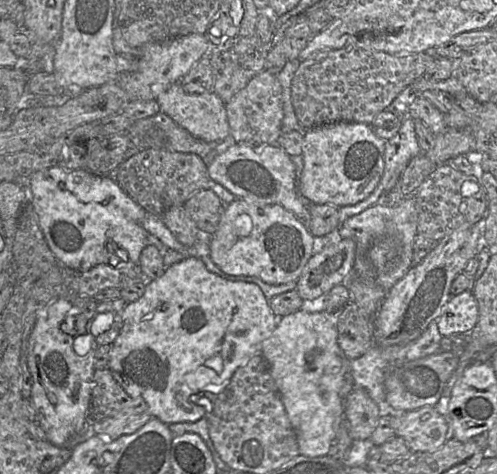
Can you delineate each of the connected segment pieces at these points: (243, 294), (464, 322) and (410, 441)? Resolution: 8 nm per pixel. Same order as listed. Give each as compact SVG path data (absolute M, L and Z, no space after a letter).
M190 256L190 257L185 257L183 260L169 266L166 268L164 273L157 279L148 281L146 286L145 286L145 292L144 294L136 301L127 303L126 306L124 307L123 311L123 325L121 328L121 331L115 341L111 344L111 349L110 349L110 354L109 354L109 362L108 362L108 368L111 371L114 379L120 384L120 386L125 390L125 392L133 399L137 400L142 400L147 411L151 414L152 417L155 417L159 419L161 422L169 425L172 423L181 423L181 422L196 422L200 420L201 418L205 417L206 415L206 408L203 405L198 404L193 400L194 395L203 395L204 393L207 392L221 392L228 383L230 382L232 376L234 375L235 371L240 368L241 366L245 365L254 355L260 353L262 342L267 339L268 337L271 336L273 331L275 330L277 324L278 324L278 319L277 318L282 318L276 316L270 306L270 302L266 299L264 293L262 292L261 288L254 284L254 283L249 283L249 282L244 282L244 281L228 281L225 280L224 278L220 277L219 275L216 275L212 272L210 272L205 264L203 263L202 260Z
M466 290L453 295L437 318L438 330L442 336L467 335L479 318L478 302L472 291Z
M424 406L407 412L392 412L390 424L412 452L428 453L441 448L451 437L447 418L435 407Z

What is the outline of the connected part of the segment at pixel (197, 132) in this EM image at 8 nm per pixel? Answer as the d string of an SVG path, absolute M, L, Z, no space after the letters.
M173 83L160 92L155 100L161 112L196 138L206 142L221 142L230 134L225 103L214 92L188 94L180 83Z

